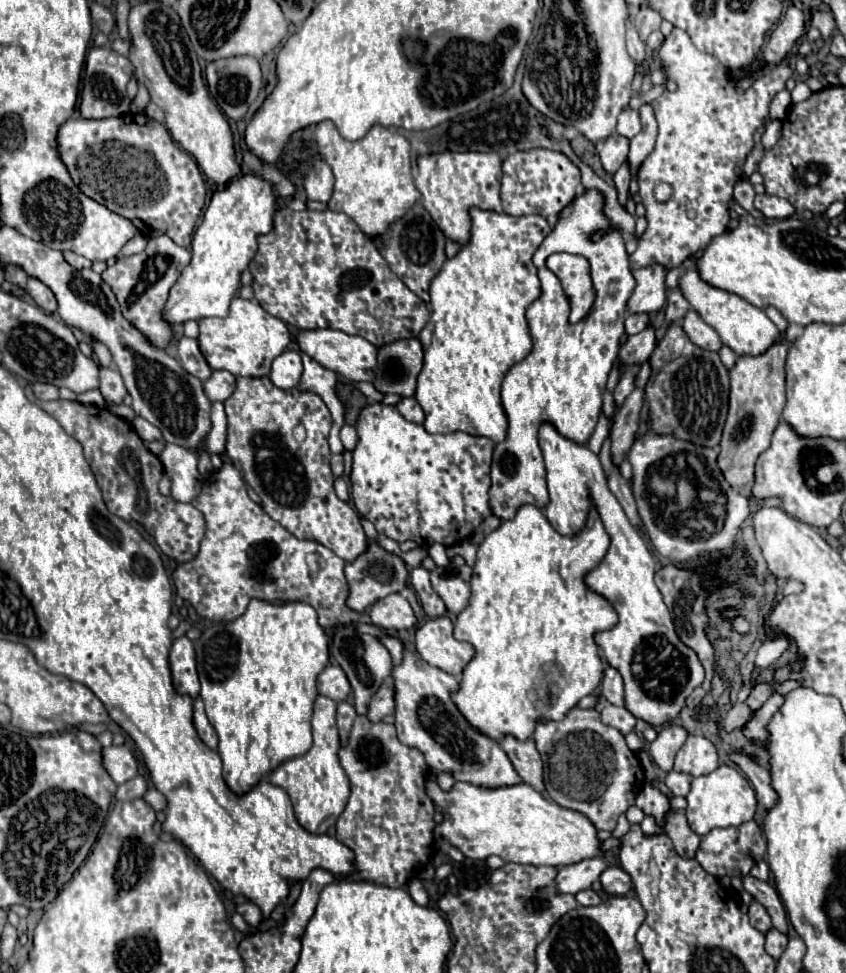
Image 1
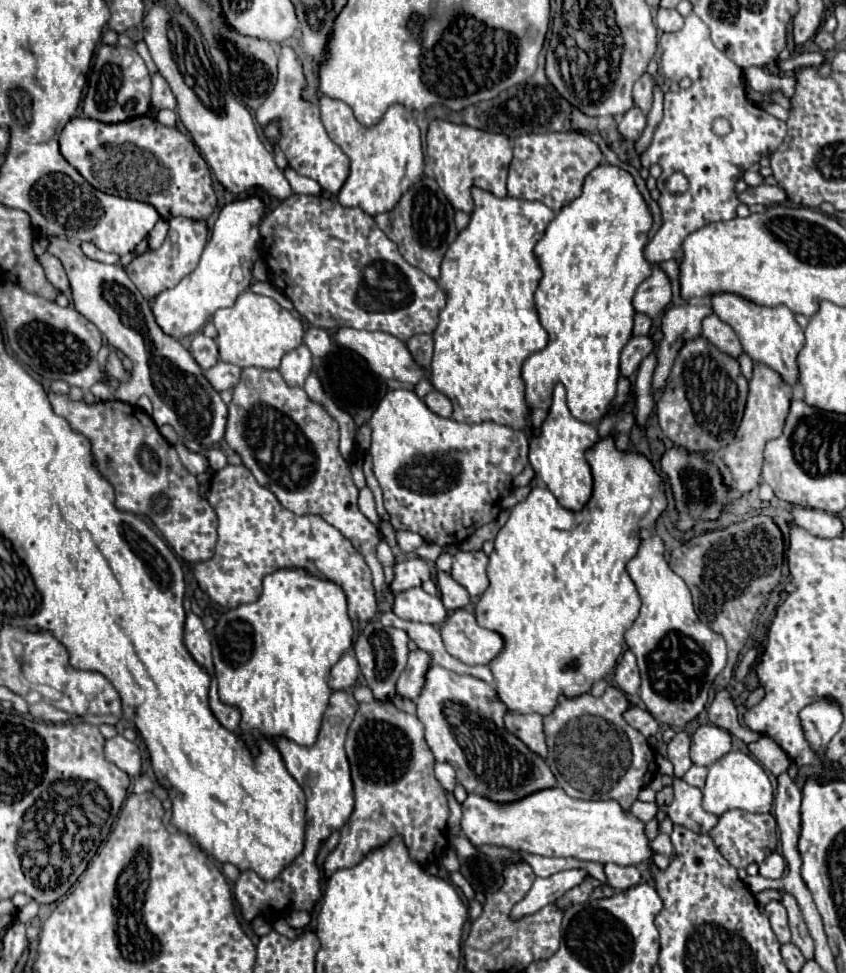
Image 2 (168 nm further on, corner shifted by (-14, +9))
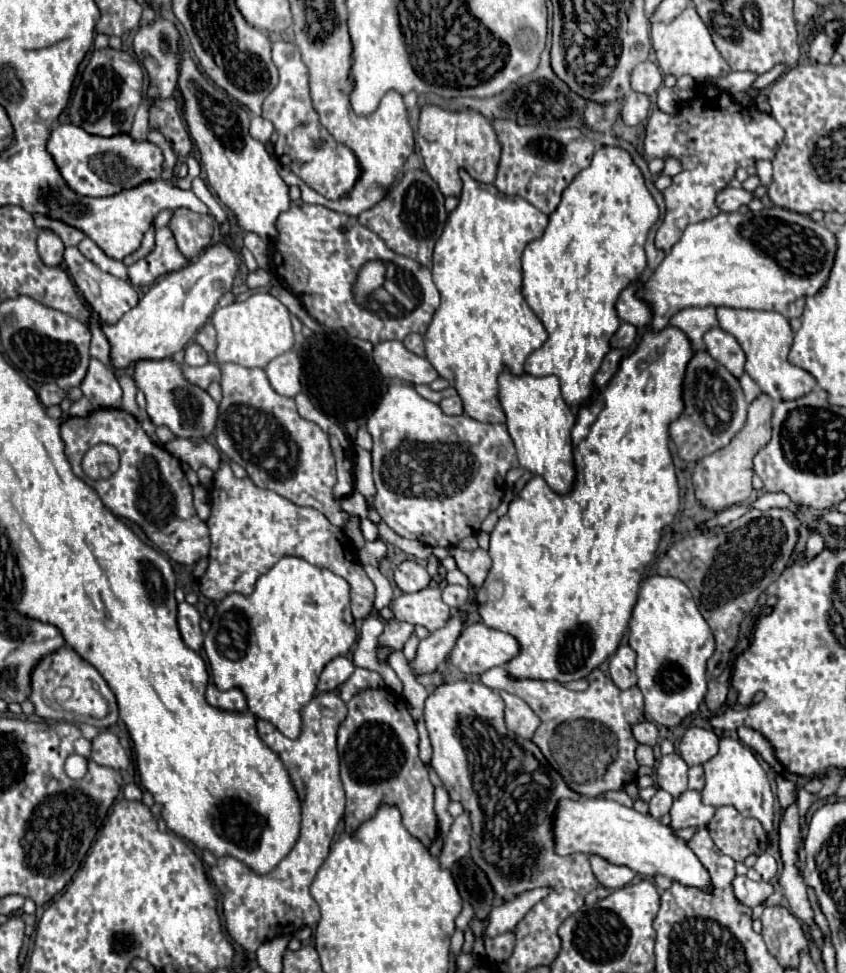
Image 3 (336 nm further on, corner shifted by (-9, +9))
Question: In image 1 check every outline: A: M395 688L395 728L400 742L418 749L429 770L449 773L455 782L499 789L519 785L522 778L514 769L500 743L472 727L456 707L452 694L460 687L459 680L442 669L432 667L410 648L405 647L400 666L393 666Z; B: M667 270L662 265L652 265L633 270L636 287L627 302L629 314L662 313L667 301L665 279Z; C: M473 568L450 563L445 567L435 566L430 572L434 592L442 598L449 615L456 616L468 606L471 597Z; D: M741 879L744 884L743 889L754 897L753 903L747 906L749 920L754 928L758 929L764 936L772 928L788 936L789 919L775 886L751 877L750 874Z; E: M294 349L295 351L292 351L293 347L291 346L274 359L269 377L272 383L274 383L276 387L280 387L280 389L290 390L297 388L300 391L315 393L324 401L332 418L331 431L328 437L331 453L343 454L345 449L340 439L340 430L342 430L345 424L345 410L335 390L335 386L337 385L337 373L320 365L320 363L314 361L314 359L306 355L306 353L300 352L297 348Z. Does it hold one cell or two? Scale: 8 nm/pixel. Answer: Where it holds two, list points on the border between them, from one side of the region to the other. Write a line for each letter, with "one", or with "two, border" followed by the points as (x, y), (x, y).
A: one
B: one
C: one
D: two, border (754, 900), (757, 900), (765, 908), (773, 927)
E: two, border (301, 352), (302, 372), (296, 385), (297, 387)

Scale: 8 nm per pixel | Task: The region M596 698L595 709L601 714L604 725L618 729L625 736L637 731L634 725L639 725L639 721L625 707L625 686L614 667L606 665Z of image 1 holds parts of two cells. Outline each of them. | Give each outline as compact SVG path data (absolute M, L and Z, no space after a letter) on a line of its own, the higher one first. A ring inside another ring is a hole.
M606 665L599 694L614 706L625 706L625 686L617 669Z
M596 695L597 703L595 709L601 714L601 721L613 729L618 729L622 735L629 735L637 731L634 725L639 725L639 721L626 709L625 706L611 705L605 697Z

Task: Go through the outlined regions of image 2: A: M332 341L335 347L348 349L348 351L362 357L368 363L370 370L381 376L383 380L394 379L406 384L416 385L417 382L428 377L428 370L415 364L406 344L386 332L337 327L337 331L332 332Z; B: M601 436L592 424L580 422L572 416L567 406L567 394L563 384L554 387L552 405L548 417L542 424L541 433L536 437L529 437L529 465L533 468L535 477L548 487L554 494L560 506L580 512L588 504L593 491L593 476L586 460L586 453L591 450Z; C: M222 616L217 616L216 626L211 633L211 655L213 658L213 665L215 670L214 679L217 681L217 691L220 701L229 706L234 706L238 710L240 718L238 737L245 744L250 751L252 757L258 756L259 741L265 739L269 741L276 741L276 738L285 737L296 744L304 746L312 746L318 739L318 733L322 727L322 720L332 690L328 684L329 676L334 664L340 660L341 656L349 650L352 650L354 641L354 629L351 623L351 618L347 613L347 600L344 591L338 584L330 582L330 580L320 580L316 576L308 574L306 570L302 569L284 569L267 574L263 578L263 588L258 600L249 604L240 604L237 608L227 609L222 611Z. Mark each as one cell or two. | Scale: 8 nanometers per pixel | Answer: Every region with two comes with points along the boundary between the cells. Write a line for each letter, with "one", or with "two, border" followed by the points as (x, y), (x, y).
A: one
B: one
C: one

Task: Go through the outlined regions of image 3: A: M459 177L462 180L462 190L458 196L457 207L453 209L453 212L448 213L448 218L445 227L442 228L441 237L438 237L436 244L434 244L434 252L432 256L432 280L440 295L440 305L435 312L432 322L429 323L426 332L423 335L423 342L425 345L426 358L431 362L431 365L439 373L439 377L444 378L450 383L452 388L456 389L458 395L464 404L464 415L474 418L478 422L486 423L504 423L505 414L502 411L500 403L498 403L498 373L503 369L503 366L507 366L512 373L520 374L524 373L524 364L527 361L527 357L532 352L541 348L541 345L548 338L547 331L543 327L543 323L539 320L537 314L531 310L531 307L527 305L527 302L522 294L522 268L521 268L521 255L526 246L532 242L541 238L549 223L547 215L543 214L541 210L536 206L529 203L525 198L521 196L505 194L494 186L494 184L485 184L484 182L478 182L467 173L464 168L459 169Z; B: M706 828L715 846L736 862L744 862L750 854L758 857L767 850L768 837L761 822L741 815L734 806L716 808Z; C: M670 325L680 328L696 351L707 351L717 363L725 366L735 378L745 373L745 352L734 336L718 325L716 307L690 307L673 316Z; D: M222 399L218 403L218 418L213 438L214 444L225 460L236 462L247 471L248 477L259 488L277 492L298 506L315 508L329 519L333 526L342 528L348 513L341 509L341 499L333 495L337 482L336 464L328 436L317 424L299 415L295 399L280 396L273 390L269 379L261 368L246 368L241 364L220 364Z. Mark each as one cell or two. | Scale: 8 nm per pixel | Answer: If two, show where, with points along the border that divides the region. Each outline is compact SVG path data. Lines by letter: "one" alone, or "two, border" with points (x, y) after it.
A: one
B: one
C: two, border (718, 325), (711, 327), (702, 336), (705, 349)
D: one

